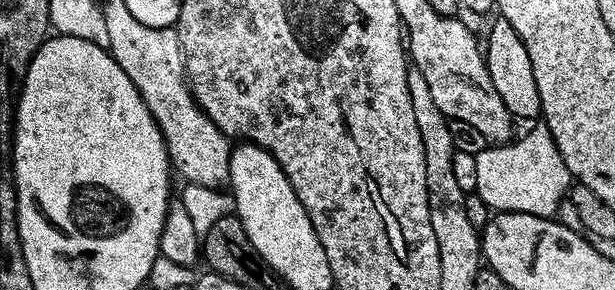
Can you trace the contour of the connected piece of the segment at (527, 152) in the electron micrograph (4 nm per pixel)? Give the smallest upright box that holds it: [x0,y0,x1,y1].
[476,119,573,218]

